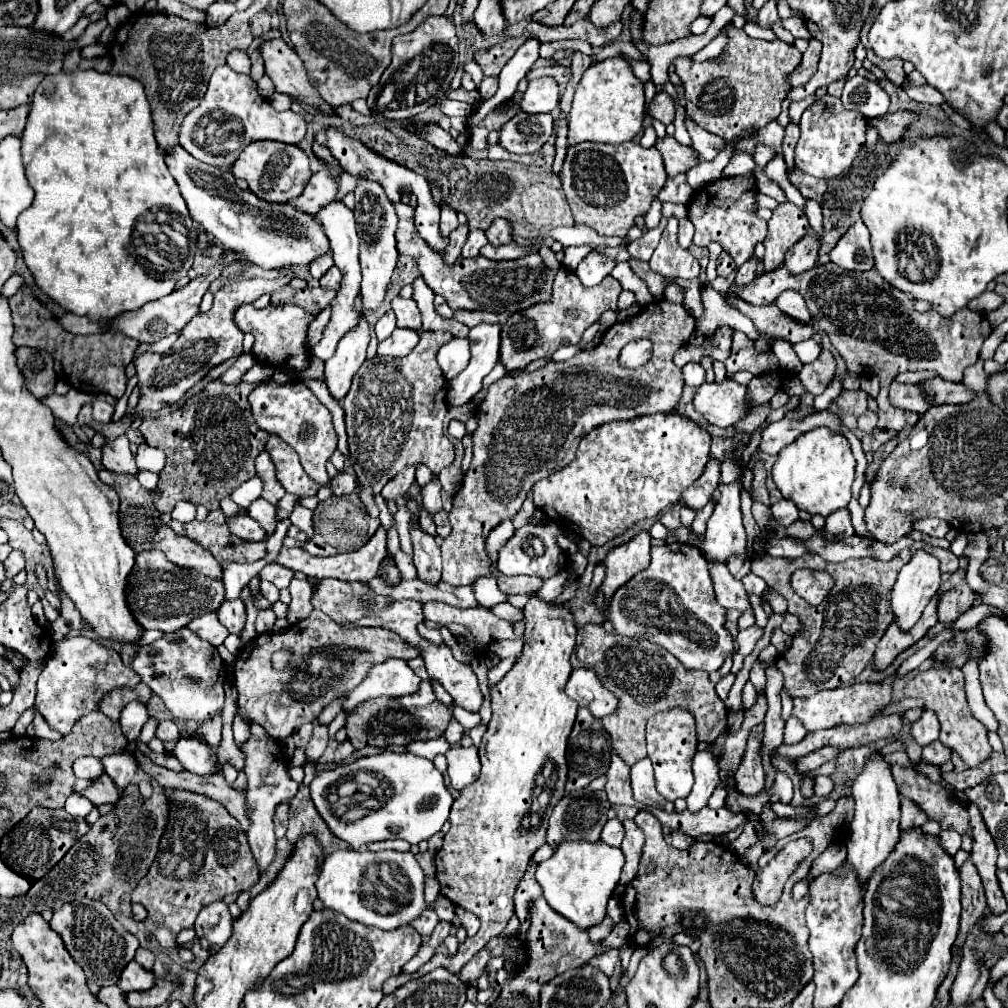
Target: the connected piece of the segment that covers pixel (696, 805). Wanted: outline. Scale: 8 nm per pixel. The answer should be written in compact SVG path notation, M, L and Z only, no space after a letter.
M698 751L694 755L692 771L694 771L696 781L694 781L694 787L692 787L690 795L686 797L686 803L688 803L690 811L700 811L708 803L714 789L722 783L720 781L718 757L710 751Z

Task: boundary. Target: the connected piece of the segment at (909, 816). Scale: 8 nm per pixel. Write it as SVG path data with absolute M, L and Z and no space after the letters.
M902 797L900 809L902 809L902 817L900 817L900 827L902 827L902 829L910 829L910 827L914 827L914 825L920 827L920 825L924 825L924 823L928 821L928 815L922 813L922 811L918 809L918 805L912 803L908 797Z

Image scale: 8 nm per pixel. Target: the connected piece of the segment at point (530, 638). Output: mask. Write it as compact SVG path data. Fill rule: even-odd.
M530 595L524 607L524 617L526 643L522 659L490 689L492 719L480 745L482 773L478 781L466 787L460 799L454 801L450 811L450 831L444 835L444 845L434 859L442 895L454 905L474 911L482 923L480 931L466 939L452 959L435 953L416 973L400 973L386 980L382 987L384 995L432 969L446 967L452 973L460 973L474 953L506 929L514 915L514 893L524 877L528 859L546 843L550 811L564 795L568 773L566 745L578 711L578 703L564 693L566 679L572 673L570 655L576 647L576 619L566 605L554 605L538 595ZM532 807L534 823L524 827L522 821L532 817Z

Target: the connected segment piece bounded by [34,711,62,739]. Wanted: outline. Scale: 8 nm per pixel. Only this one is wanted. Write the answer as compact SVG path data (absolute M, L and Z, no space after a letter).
M36 711L36 717L34 717L34 731L36 731L36 737L40 739L60 739L62 735L56 733L54 729L48 727L48 723L42 719L42 715Z

